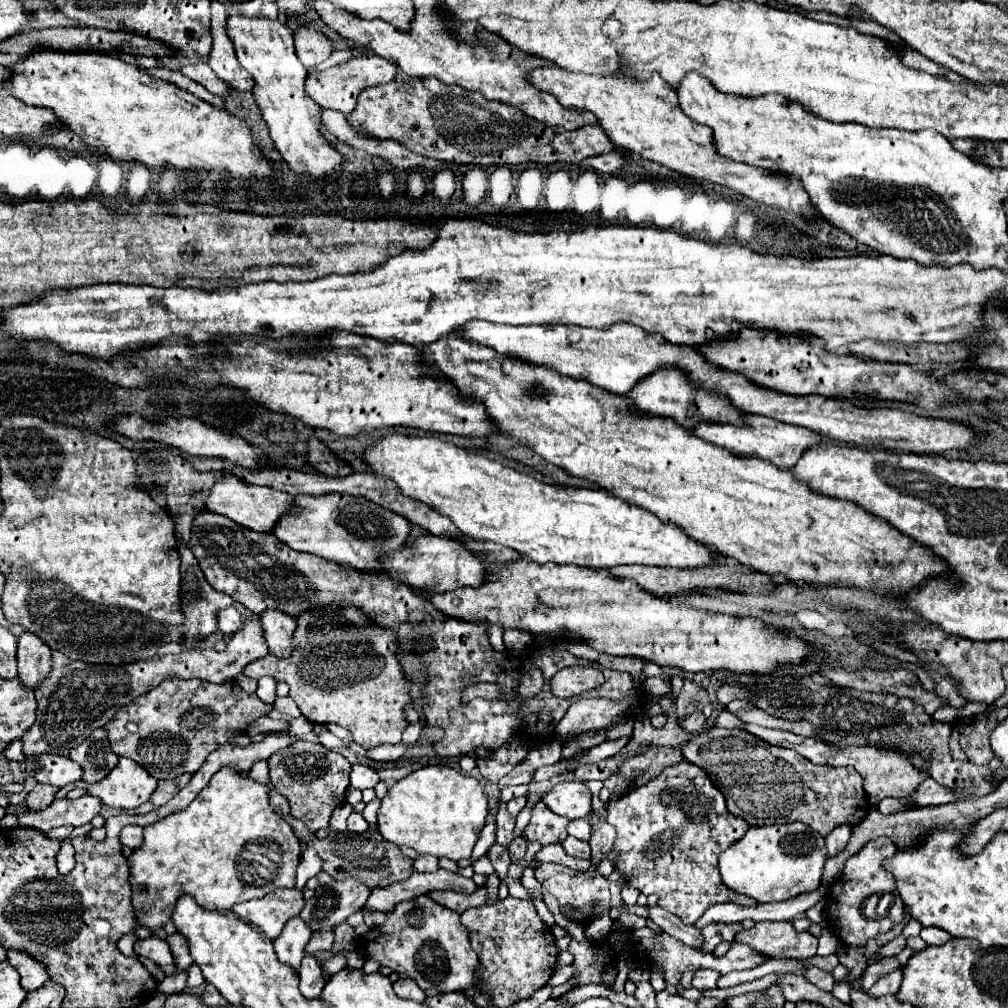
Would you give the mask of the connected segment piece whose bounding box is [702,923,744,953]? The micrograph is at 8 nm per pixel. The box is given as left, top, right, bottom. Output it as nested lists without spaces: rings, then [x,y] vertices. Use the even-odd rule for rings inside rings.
[[[710,923],[708,927],[702,929],[704,937],[704,949],[714,951],[720,941],[732,941],[736,933],[740,933],[744,927],[742,923]]]

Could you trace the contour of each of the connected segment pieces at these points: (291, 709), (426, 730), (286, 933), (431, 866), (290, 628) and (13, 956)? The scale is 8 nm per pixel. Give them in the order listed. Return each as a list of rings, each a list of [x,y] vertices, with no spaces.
[[[289,696],[276,697],[273,704],[276,710],[288,716],[291,716],[292,718],[297,718],[302,715],[296,703]]]
[[[424,726],[422,731],[422,741],[428,741],[432,744],[442,739],[444,731],[439,727]]]
[[[292,917],[282,933],[272,941],[274,943],[274,951],[278,955],[278,961],[290,965],[294,971],[298,971],[300,961],[308,955],[306,953],[306,945],[310,941],[312,931],[304,925],[304,921],[300,917]]]
[[[420,855],[418,859],[414,859],[414,869],[418,873],[434,873],[440,869],[438,865],[438,859],[432,857],[432,855]]]
[[[266,609],[262,615],[262,627],[264,627],[264,639],[268,643],[270,653],[278,657],[288,657],[292,653],[292,639],[296,629],[296,619],[290,615],[278,611],[278,609]]]
[[[8,951],[8,963],[20,973],[20,983],[26,991],[36,991],[50,979],[46,967],[42,967],[42,963],[38,963],[32,955],[26,955],[24,951]]]

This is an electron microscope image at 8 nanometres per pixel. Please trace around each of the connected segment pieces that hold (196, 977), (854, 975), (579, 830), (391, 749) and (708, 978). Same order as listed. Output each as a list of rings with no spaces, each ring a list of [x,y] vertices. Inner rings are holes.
[[[192,963],[188,967],[188,981],[186,981],[186,987],[198,987],[204,983],[204,977],[202,977],[202,971],[196,963]]]
[[[906,911],[906,913],[904,913],[904,923],[892,927],[892,931],[888,931],[888,933],[880,935],[878,939],[870,941],[866,947],[846,947],[844,951],[838,953],[840,963],[842,963],[844,967],[848,967],[848,971],[850,971],[850,975],[848,975],[848,981],[850,981],[850,983],[854,983],[856,979],[860,979],[862,971],[866,969],[866,959],[872,957],[874,953],[878,953],[878,949],[880,949],[882,945],[886,945],[888,941],[892,941],[892,939],[906,927],[908,921],[910,921],[910,915],[908,915],[908,911]]]
[[[576,819],[576,821],[570,821],[568,823],[568,835],[576,837],[576,839],[584,839],[588,841],[590,839],[590,823],[588,819]]]
[[[398,743],[398,745],[380,745],[380,747],[374,747],[368,751],[368,757],[372,761],[396,761],[400,759],[406,751],[410,749],[410,745],[404,745],[404,743]]]
[[[698,971],[694,975],[694,979],[692,979],[692,985],[696,989],[714,989],[716,983],[718,983],[718,979],[720,979],[718,971]]]

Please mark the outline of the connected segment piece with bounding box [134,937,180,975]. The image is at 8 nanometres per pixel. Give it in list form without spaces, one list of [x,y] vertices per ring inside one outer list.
[[[148,937],[148,939],[138,939],[136,945],[134,945],[134,951],[142,957],[148,957],[150,961],[154,961],[160,971],[164,975],[176,975],[180,973],[176,969],[176,963],[172,959],[172,953],[170,953],[170,947],[164,939],[158,939],[158,937]]]

